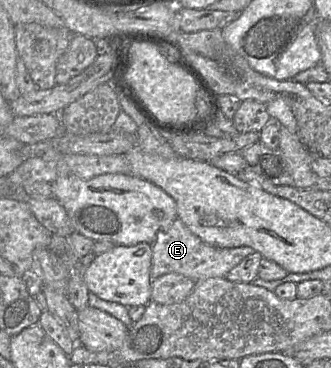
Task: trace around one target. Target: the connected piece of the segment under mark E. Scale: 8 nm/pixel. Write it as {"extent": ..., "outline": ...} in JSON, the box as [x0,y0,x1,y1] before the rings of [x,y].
{"extent":[152,217,254,282],"outline":[[[177,217],[166,231],[158,233],[152,244],[152,281],[168,273],[179,273],[195,282],[208,278],[225,277],[232,268],[254,251],[253,248],[247,246],[235,248],[211,246],[194,235]]]}

